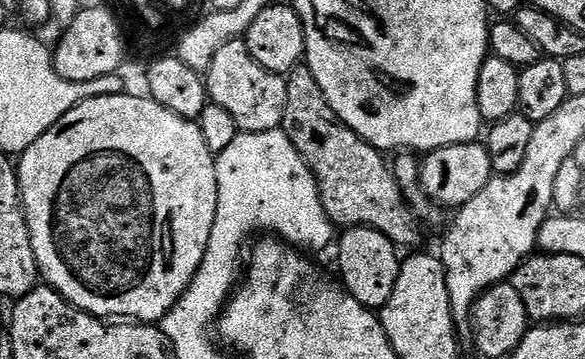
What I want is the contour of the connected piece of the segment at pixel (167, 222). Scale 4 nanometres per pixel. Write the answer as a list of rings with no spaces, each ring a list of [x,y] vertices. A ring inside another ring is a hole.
[[[130,92],[117,96],[90,98],[77,104],[41,140],[32,146],[18,159],[19,197],[24,214],[27,215],[27,227],[31,237],[31,247],[39,265],[42,281],[52,286],[67,302],[89,312],[98,318],[108,320],[134,320],[144,324],[162,323],[163,317],[177,304],[179,297],[189,288],[193,276],[201,268],[209,236],[213,232],[213,220],[217,216],[217,172],[215,171],[216,155],[209,152],[205,136],[201,136],[198,121],[182,118],[169,108],[157,104],[151,97],[134,98]]]

